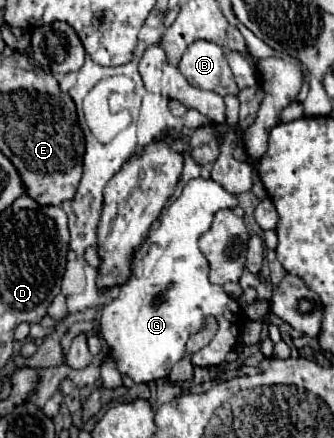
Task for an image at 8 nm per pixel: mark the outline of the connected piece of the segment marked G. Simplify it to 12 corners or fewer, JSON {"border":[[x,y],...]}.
{"border":[[185,184],[135,254],[99,332],[121,376],[169,376],[237,346],[243,310],[197,240],[237,194]]}

